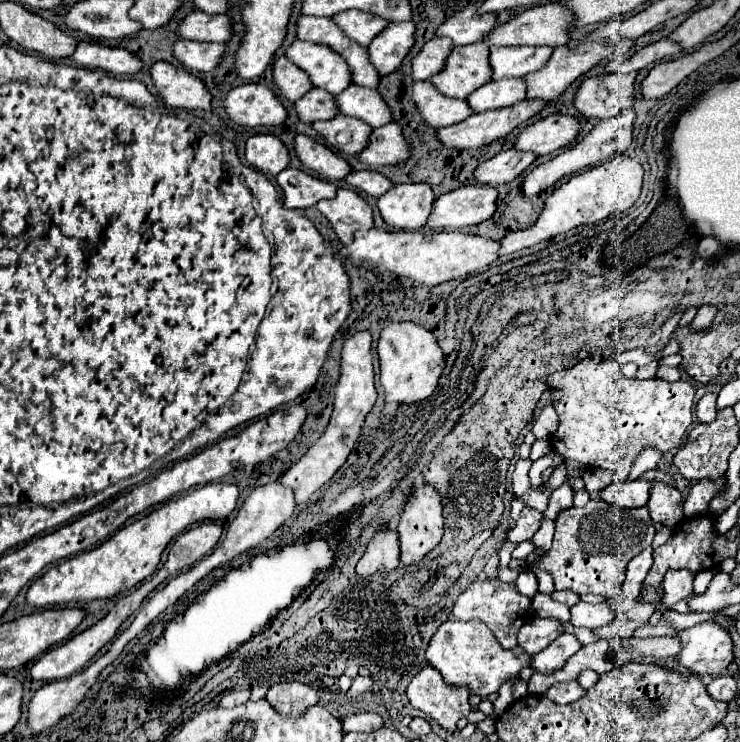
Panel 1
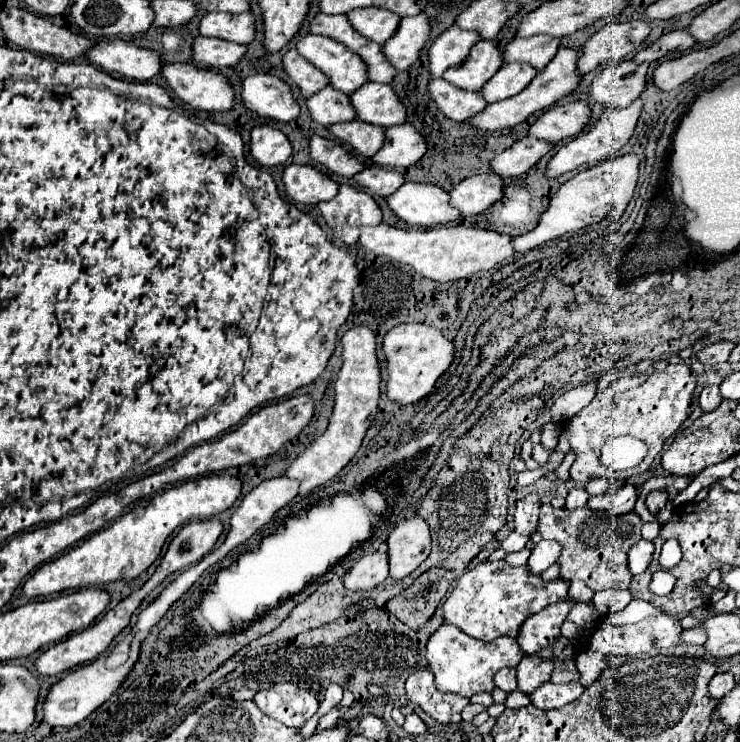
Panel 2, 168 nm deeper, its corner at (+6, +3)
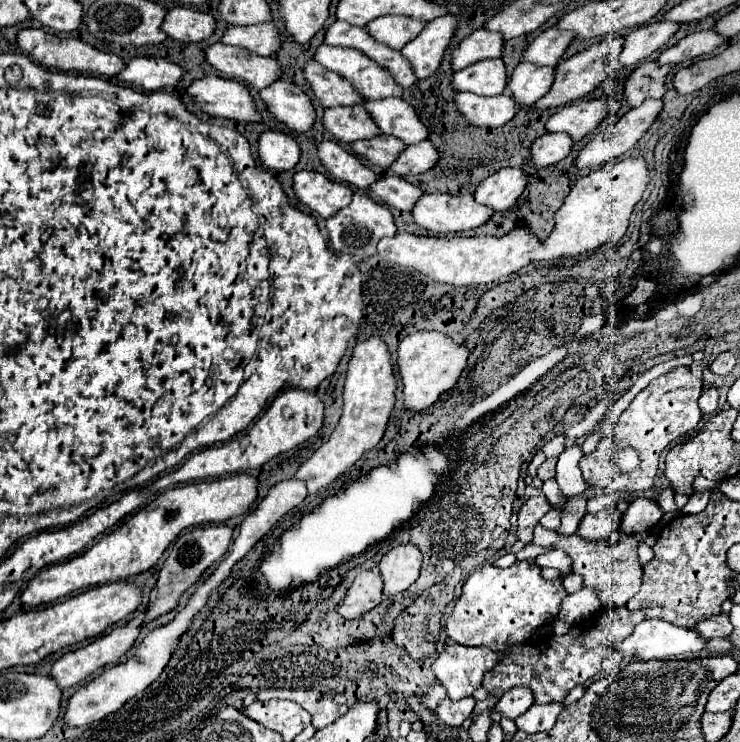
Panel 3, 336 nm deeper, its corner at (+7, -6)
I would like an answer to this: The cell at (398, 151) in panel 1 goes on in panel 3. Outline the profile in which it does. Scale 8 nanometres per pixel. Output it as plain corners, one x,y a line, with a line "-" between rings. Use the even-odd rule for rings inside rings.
423,140
419,144
405,146
405,150
401,150
401,154
389,166
389,170
397,176
421,174
421,172
427,172
437,162
437,158
439,154
433,148
433,144
429,144
429,140

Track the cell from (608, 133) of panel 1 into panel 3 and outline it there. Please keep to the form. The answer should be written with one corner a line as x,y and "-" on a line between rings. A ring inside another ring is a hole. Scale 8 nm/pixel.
645,100
641,106
631,108
613,126
595,134
593,140
581,148
573,166
577,170
597,168
609,160
623,156
655,122
661,106
663,106
661,100

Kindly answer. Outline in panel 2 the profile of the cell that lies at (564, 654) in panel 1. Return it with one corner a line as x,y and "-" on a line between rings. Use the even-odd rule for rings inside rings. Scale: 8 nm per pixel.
524,657
518,667
518,691
524,695
532,695
538,685
550,681
552,661
544,661
540,657

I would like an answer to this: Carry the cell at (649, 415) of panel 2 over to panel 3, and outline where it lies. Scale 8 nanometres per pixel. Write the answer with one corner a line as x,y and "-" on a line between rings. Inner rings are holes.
675,368
675,370
655,378
645,390
641,390
635,396
627,411
622,413
619,422
615,424
615,435
613,435
612,425
606,419
605,432
601,433
608,433
605,435
607,438
603,438
599,442
595,452
583,456
579,462
585,484
593,486
593,488
609,488
609,490
625,490
625,492
641,492
641,490
651,488
653,478
657,474
657,466
659,466
659,454
663,452
663,448
669,442
673,442
675,438
695,430
695,426
701,420
701,410
697,406
697,400
701,396
701,386
703,386
703,380
699,376
695,376
689,368

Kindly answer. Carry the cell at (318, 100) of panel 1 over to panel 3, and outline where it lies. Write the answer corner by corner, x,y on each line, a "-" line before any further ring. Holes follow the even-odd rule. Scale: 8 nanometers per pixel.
361,104
325,108
323,126
339,140
351,144
353,140
363,140
379,134
379,128
369,118

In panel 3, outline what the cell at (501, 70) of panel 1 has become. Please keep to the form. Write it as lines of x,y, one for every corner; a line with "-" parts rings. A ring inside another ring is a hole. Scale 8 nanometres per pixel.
549,28
545,32
541,32
523,52
521,62
531,62
531,64
539,64
539,66
557,66
563,52
567,50
569,42
573,38
569,36
569,32
561,32
557,28

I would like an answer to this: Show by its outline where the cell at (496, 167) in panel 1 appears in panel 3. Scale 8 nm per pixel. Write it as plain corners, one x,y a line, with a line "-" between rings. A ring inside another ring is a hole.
543,134
531,144
529,158
525,160
525,164
533,170
553,166
571,152
571,146
573,140
569,140
569,136
565,134

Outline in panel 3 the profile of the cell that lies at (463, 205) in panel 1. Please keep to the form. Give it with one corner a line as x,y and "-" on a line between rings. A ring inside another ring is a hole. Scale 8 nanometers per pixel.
501,168
475,188
475,202
495,212
509,210
525,188
525,172
521,168

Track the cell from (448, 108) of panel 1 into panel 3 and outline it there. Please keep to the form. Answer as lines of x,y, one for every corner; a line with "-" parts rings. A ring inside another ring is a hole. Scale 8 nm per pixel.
455,92
453,100
455,100
457,112
471,126
497,128
507,124
517,114
517,106
513,98
507,94
483,98
471,92

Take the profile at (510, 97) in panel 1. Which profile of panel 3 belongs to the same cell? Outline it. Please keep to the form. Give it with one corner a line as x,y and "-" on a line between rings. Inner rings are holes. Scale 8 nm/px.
517,64
507,80
507,90
517,106
529,106
539,100
553,84
553,68
537,64

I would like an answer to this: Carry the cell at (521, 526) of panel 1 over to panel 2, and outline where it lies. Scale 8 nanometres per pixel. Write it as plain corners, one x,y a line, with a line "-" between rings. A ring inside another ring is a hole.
530,493
522,497
516,503
516,513
514,513
514,531
520,535
532,535
538,525
538,511
540,511
540,495

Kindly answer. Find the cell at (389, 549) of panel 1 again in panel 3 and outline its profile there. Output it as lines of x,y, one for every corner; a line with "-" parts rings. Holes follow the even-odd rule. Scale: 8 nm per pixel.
363,570
353,580
351,588
345,594
345,600
337,606
337,612
343,618
357,618
373,610
383,596
383,580
377,570

